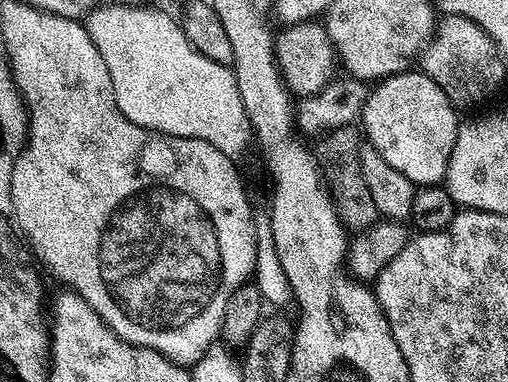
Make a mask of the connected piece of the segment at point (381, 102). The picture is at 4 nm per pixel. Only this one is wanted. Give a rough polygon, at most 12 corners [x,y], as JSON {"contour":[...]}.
{"contour":[[421,70],[369,91],[360,128],[415,186],[446,178],[460,123]]}

